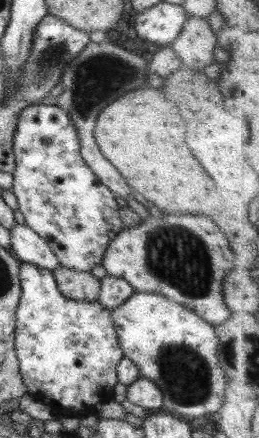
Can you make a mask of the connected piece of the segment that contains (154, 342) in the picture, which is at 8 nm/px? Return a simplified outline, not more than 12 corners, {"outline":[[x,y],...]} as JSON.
{"outline":[[135,292],[112,311],[124,356],[167,413],[215,417],[216,327]]}

